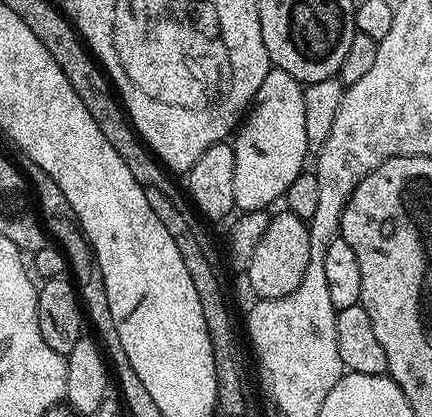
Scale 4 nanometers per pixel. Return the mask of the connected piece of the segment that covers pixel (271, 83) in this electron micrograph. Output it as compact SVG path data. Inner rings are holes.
M271 66L268 77L264 77L264 85L260 85L248 114L233 136L232 146L236 153L235 208L242 213L273 208L273 203L285 196L288 185L292 185L307 166L306 154L311 150L308 132L304 129L304 87L292 73Z

